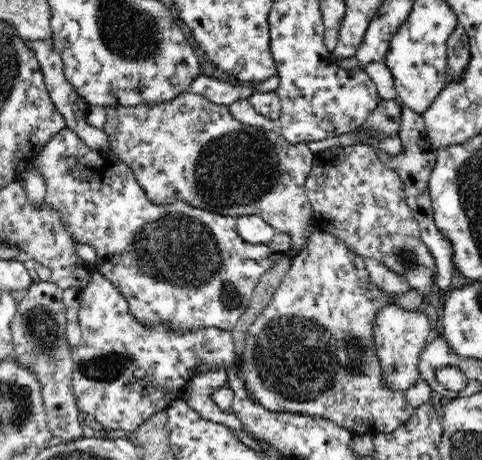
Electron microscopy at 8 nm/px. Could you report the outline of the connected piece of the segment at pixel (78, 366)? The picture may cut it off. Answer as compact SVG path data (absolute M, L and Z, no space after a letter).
M99 272L89 273L88 284L80 292L77 312L81 326L78 346L72 347L72 389L79 412L93 416L102 428L111 434L129 435L154 414L167 410L175 400L181 399L183 387L195 377L195 371L206 365L212 371L228 370L235 366L234 340L230 331L218 327L174 331L168 323L146 327L130 313L130 305L120 289Z

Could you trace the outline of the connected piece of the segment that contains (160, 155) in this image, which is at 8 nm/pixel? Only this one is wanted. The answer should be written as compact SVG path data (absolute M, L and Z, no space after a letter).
M189 90L178 93L178 96L175 96L172 100L161 103L142 101L140 104L134 106L117 105L116 108L119 116L119 123L117 129L109 137L109 149L120 161L130 165L134 176L138 179L138 183L142 185L142 188L146 191L146 195L148 195L148 199L150 199L152 203L167 205L174 201L182 200L190 205L194 205L196 208L208 209L208 211L224 216L241 217L244 215L258 215L262 217L266 223L272 225L276 232L290 235L290 243L292 243L291 249L296 247L296 249L302 250L306 241L309 239L309 234L316 228L315 225L312 225L312 207L310 206L310 201L304 186L304 182L306 182L306 178L308 178L308 174L310 174L310 168L312 168L313 162L313 153L309 150L307 143L299 143L292 146L292 152L290 152L290 150L286 150L290 144L281 134L276 133L272 129L241 124L241 122L238 122L230 114L227 106L214 104L205 96L192 93Z

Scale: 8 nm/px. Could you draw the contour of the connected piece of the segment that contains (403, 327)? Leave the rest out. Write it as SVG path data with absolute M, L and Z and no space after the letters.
M394 302L383 306L373 318L373 339L376 346L376 357L382 367L382 377L386 387L396 391L406 391L416 382L420 382L418 360L420 353L428 344L428 335L432 332L434 318L427 307L412 312L396 305Z

